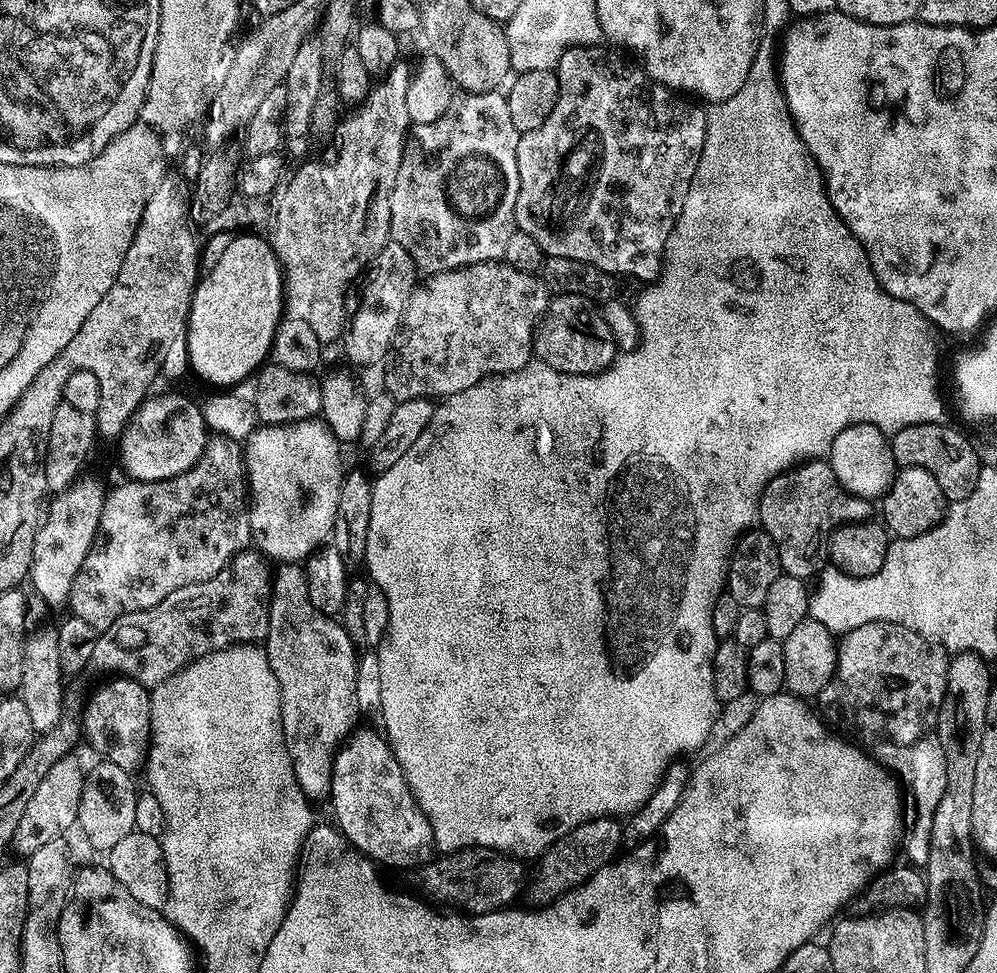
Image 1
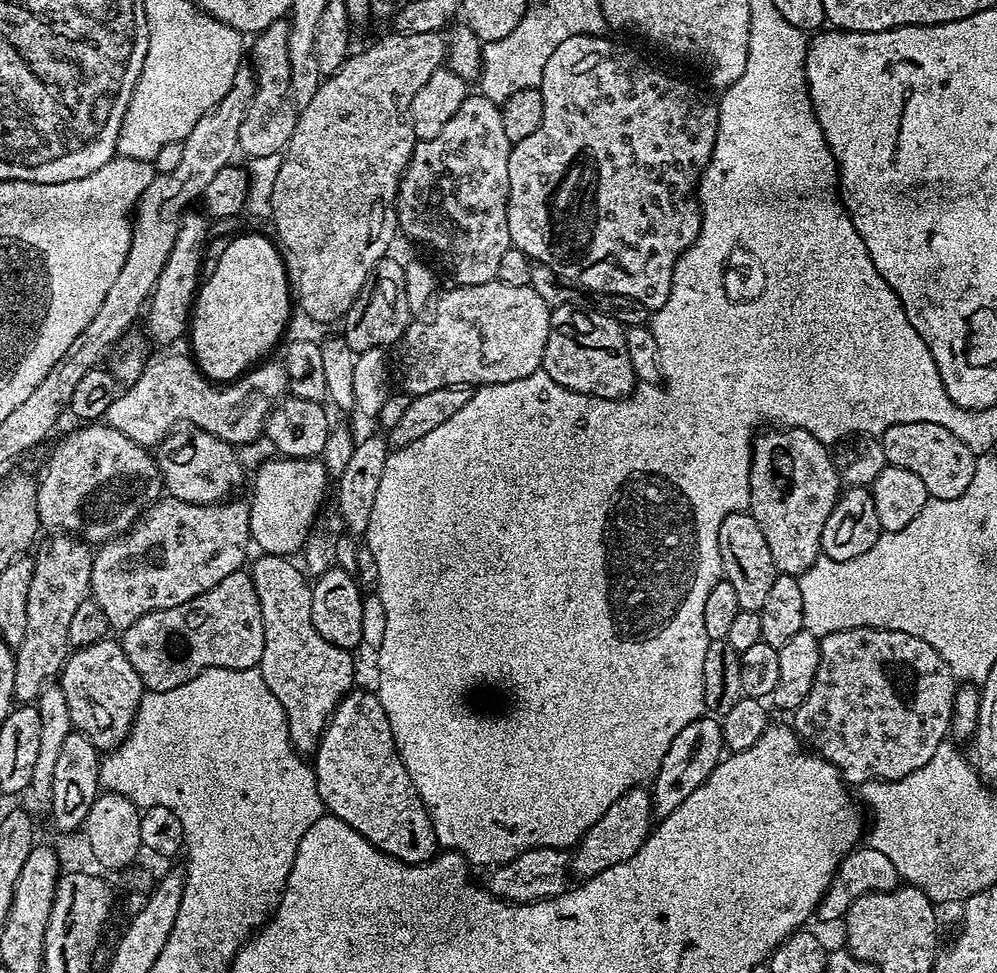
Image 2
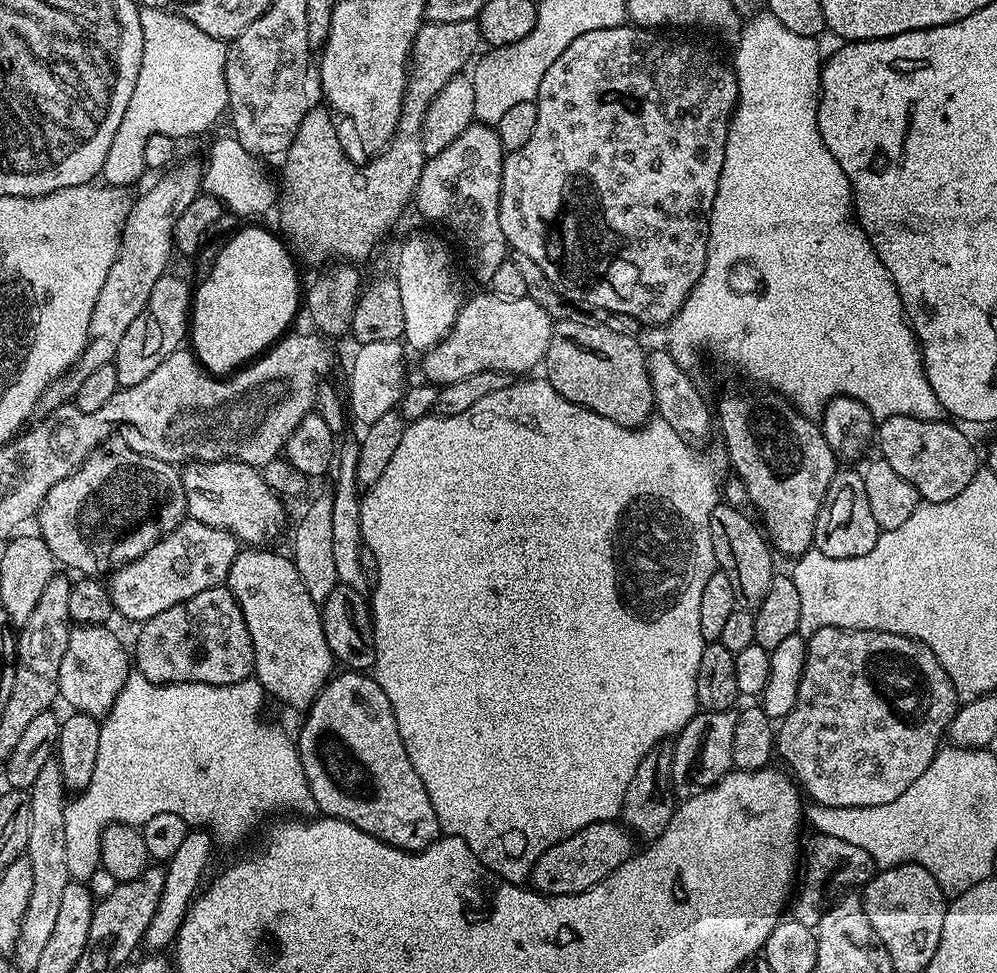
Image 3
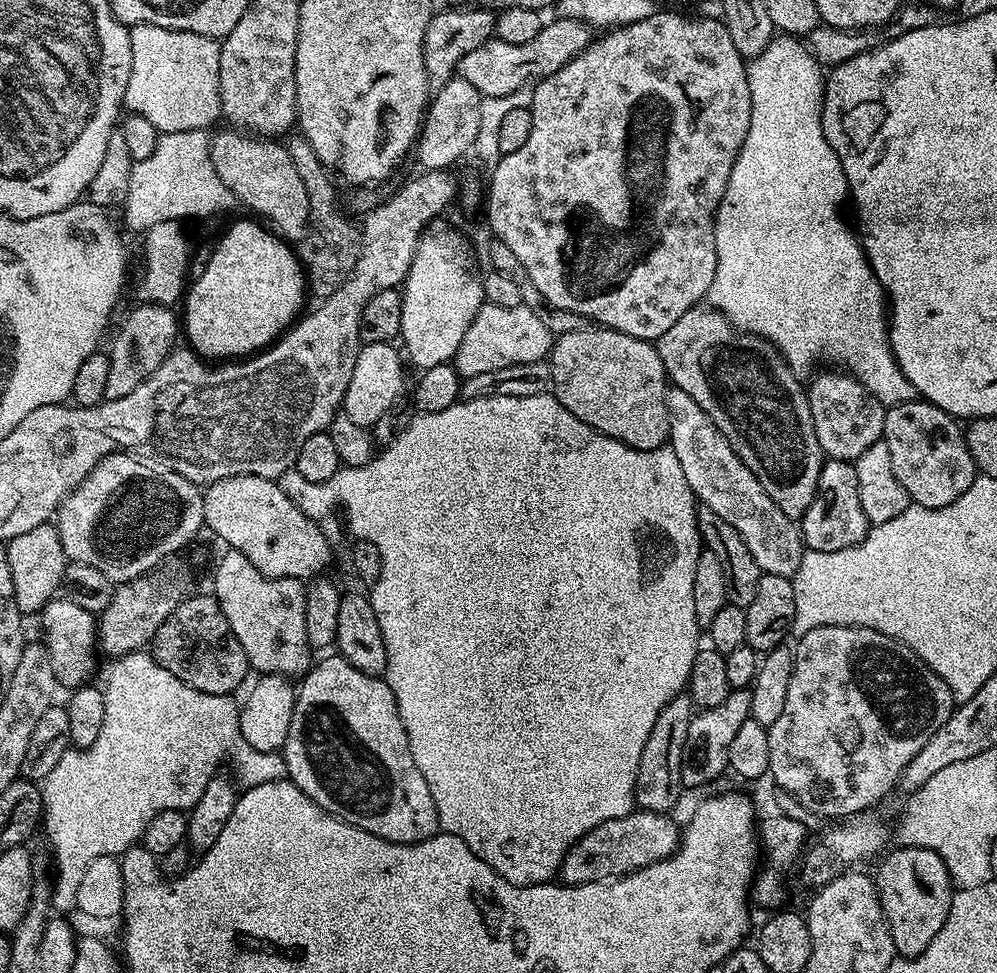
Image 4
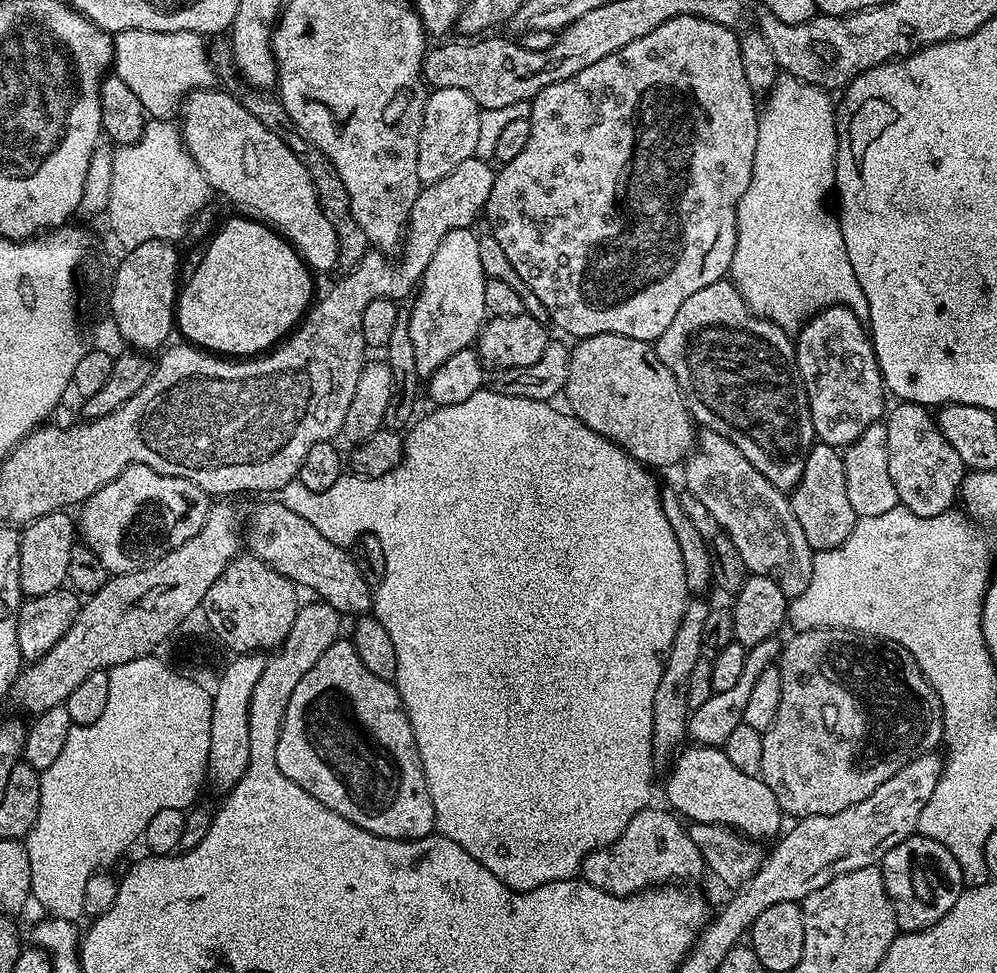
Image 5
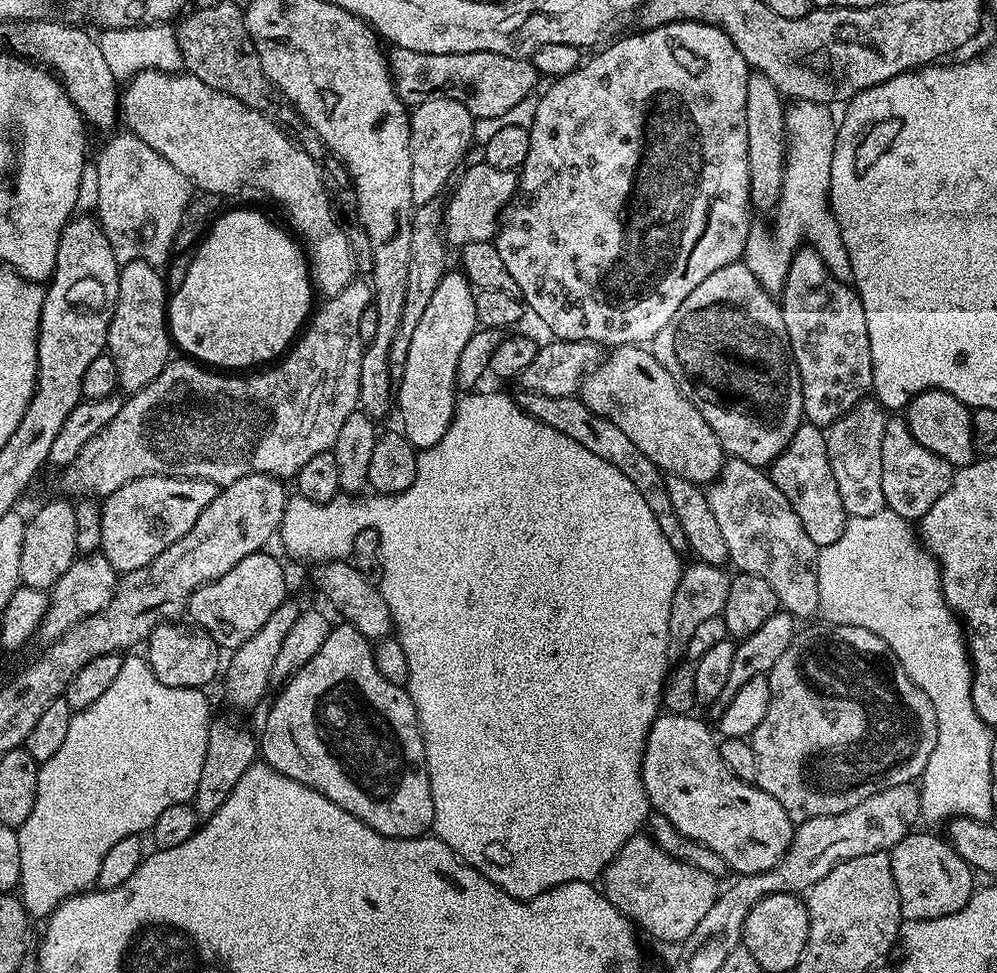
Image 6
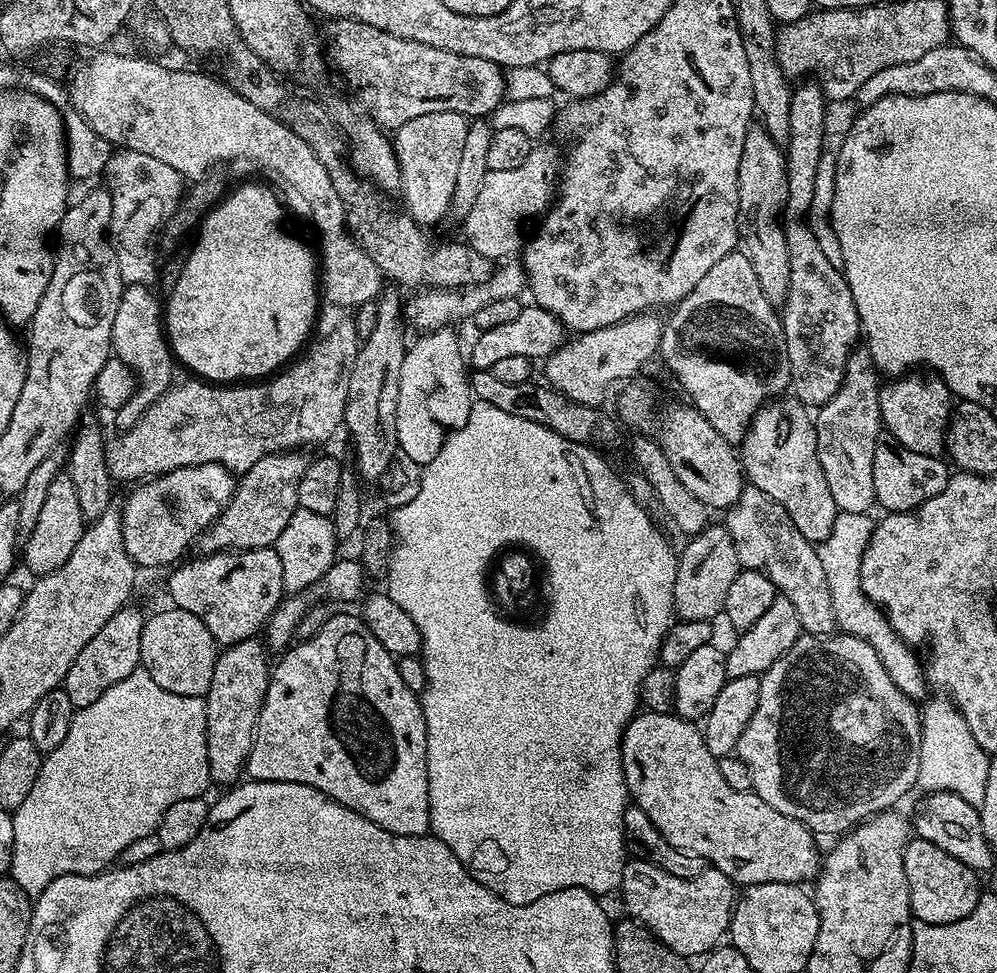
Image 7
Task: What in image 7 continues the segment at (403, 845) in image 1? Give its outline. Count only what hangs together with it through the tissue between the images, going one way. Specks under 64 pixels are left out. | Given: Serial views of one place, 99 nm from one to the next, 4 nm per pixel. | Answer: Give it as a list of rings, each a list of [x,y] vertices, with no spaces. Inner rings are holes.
[[[340,610],[340,613],[329,615],[323,626],[314,635],[293,643],[275,661],[268,678],[268,689],[257,716],[256,728],[253,731],[253,742],[250,746],[246,776],[248,780],[273,780],[274,782],[290,782],[305,784],[322,794],[326,794],[334,802],[362,814],[362,818],[370,818],[382,830],[395,836],[427,836],[432,823],[430,822],[430,790],[428,789],[428,759],[426,758],[426,722],[424,711],[420,705],[420,696],[402,682],[402,674],[398,674],[398,660],[391,652],[374,638],[374,634],[364,624],[359,615],[351,616],[351,611]]]

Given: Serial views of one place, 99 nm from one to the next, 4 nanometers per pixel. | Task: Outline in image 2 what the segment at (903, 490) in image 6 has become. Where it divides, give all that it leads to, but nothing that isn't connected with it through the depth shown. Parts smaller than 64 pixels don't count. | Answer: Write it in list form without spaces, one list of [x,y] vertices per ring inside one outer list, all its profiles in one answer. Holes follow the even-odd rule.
[[[902,422],[902,426],[887,428],[879,437],[879,441],[884,447],[885,461],[891,467],[910,470],[910,474],[918,474],[918,478],[922,478],[922,483],[925,484],[931,499],[958,498],[962,494],[966,494],[966,486],[970,486],[970,481],[974,479],[977,453],[972,452],[970,446],[966,446],[966,442],[954,438],[954,434],[950,434],[950,430],[946,430],[946,426],[938,426],[934,422]]]

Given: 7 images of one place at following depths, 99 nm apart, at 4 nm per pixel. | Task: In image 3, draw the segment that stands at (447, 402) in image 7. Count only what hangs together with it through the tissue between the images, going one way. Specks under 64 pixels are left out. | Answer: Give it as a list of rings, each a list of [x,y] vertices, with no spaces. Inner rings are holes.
[[[412,232],[396,256],[394,275],[402,294],[403,339],[409,349],[417,348],[417,353],[423,354],[448,337],[460,313],[462,295],[452,277],[452,256],[438,237],[428,232]]]

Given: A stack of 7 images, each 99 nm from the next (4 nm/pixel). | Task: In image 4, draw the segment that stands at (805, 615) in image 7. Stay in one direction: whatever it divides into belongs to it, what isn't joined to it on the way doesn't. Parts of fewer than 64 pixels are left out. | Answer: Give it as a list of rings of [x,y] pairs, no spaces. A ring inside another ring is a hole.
[[[672,386],[666,394],[668,407],[668,439],[670,447],[682,462],[682,474],[686,474],[686,482],[703,507],[714,510],[718,518],[726,518],[738,534],[742,534],[742,542],[746,542],[746,550],[754,554],[754,562],[758,562],[761,573],[769,572],[779,576],[793,577],[802,562],[806,551],[803,536],[797,521],[791,520],[762,490],[762,482],[754,478],[750,466],[734,454],[730,442],[710,422],[710,414],[686,394],[686,390]]]

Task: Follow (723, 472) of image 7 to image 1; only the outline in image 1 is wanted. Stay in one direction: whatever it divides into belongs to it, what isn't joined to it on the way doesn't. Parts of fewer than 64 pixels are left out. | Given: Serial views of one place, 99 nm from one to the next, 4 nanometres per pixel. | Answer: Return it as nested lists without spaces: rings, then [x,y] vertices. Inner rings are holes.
[[[553,295],[548,301],[548,308],[536,321],[536,327],[532,334],[532,351],[535,359],[540,360],[546,366],[550,366],[559,372],[565,372],[571,376],[590,376],[594,372],[603,372],[618,355],[618,348],[607,335],[598,333],[592,329],[592,312],[588,309],[587,299],[583,295]]]

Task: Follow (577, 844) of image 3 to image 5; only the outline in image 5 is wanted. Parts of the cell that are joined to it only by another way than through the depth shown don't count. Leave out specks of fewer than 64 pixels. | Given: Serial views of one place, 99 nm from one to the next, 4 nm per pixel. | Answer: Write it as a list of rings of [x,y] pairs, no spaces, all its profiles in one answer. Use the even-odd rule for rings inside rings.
[[[649,806],[630,818],[630,826],[613,844],[599,848],[584,860],[582,879],[612,896],[635,896],[649,888],[688,882],[705,875],[704,859],[694,846],[681,817],[667,807]]]

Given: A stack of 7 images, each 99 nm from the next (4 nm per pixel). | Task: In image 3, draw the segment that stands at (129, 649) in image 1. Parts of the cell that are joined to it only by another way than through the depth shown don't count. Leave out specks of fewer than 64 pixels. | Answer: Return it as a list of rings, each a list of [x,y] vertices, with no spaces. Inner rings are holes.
[[[226,586],[202,590],[202,594],[194,594],[194,598],[186,598],[186,602],[178,602],[178,606],[170,606],[170,610],[162,610],[162,614],[154,614],[154,618],[143,621],[139,628],[140,633],[136,636],[136,652],[134,648],[134,668],[146,678],[150,678],[150,682],[155,684],[233,684],[247,680],[253,675],[254,642],[250,642],[250,630],[246,630],[246,618],[234,594]]]

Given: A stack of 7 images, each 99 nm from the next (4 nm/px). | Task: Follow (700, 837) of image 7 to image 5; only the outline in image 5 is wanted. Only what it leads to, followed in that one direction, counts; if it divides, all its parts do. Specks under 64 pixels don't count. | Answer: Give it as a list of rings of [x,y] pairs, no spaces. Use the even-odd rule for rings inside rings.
[[[685,747],[667,769],[668,781],[664,784],[664,792],[668,795],[667,807],[685,821],[722,824],[751,836],[757,842],[767,841],[767,836],[775,837],[781,831],[782,813],[774,790],[770,790],[759,776],[742,774],[742,770],[737,770],[730,758],[726,758],[723,747],[691,747]]]

